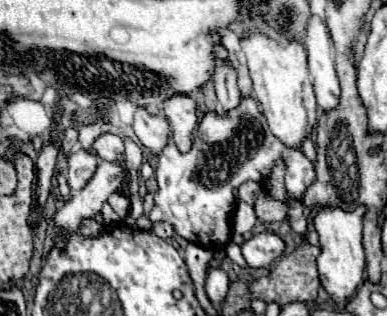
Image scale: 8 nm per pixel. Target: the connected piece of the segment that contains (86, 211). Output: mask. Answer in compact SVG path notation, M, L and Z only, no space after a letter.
M103 160L97 166L97 172L87 182L87 186L81 192L75 192L55 216L55 224L57 228L61 228L55 238L55 244L59 248L63 246L61 232L63 230L77 232L81 218L93 218L101 210L103 202L107 202L107 198L113 192L119 192L123 188L123 180L127 174L129 174L127 168L117 162Z

